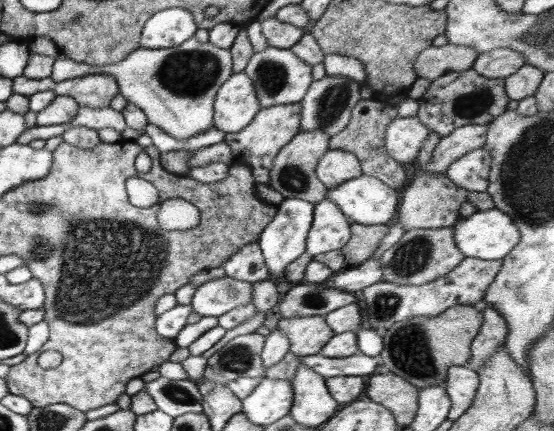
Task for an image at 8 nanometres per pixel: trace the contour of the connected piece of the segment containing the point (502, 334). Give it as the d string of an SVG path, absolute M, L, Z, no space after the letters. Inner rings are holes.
M486 303L479 308L483 313L483 322L480 331L473 337L470 361L467 361L472 370L482 368L499 345L505 343L508 335L508 324L495 307Z

